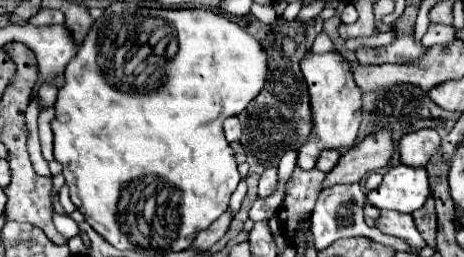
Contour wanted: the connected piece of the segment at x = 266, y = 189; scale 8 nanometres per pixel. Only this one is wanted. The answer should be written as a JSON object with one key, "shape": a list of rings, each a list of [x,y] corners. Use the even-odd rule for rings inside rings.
{"shape":[[[270,167],[262,173],[260,177],[260,183],[258,183],[258,197],[268,197],[274,193],[276,189],[276,167]]]}

